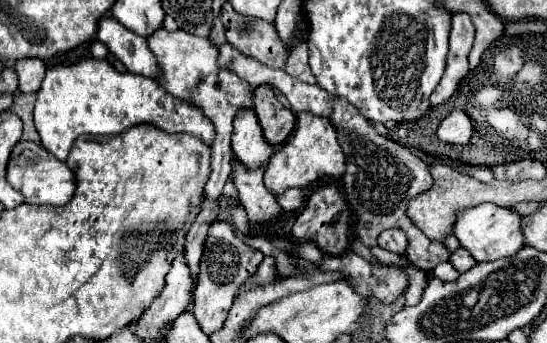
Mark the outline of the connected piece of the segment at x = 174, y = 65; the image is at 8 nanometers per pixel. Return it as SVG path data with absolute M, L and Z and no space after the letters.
M182 29L176 31L154 31L148 37L148 45L150 51L154 53L158 67L160 67L160 79L158 85L164 87L164 91L168 91L174 97L186 99L190 103L196 103L198 107L202 107L204 115L212 119L214 127L216 127L216 141L212 145L212 173L210 179L206 183L206 199L202 203L202 211L198 213L194 225L190 227L188 235L186 235L186 263L190 265L192 271L192 281L196 285L196 275L198 275L198 261L202 255L202 245L204 239L208 235L208 227L210 221L218 215L220 207L218 201L222 197L222 187L230 177L230 135L232 135L232 119L234 115L244 109L244 107L252 107L252 87L248 87L248 83L244 83L238 75L218 67L216 63L216 47L198 35L186 33Z

